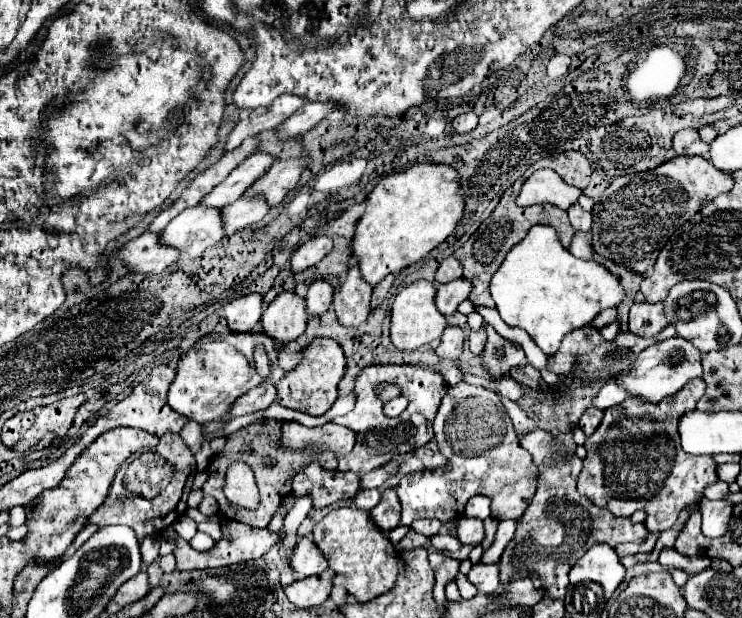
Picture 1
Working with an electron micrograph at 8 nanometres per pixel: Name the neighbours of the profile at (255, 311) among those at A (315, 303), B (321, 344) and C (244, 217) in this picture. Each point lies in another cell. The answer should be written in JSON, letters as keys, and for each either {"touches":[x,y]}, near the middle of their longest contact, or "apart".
{"A":"apart","B":"apart","C":"apart"}

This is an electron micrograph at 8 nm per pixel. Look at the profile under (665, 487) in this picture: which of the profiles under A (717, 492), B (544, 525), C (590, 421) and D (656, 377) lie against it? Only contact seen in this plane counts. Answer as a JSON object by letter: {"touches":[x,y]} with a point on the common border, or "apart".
{"A":{"touches":[707,487]},"B":{"touches":[592,500]},"C":{"touches":[599,424]},"D":{"touches":[665,397]}}

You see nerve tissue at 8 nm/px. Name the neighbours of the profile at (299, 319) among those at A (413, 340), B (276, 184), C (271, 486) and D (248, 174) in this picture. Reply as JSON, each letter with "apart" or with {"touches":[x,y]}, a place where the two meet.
{"A":"apart","B":"apart","C":"apart","D":"apart"}

